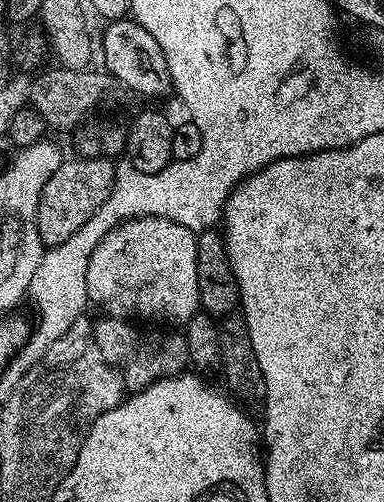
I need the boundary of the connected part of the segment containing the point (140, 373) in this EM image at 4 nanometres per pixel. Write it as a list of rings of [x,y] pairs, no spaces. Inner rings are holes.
[[[101,317],[93,323],[93,339],[97,342],[99,353],[105,360],[118,368],[121,380],[130,392],[142,391],[160,379],[172,379],[190,366],[189,342],[184,334],[172,335],[169,331],[141,332],[140,326],[124,319]]]

